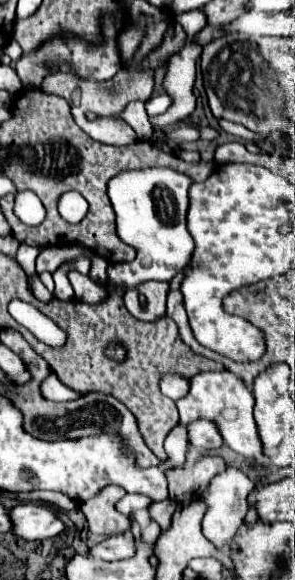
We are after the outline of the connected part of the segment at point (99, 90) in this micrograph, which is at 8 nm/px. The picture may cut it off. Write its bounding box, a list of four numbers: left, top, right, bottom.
[42,67,155,146]

